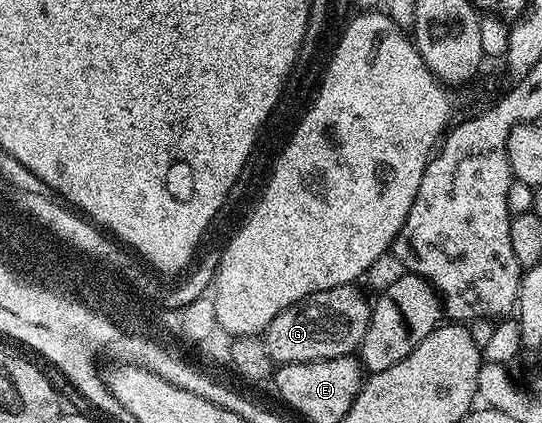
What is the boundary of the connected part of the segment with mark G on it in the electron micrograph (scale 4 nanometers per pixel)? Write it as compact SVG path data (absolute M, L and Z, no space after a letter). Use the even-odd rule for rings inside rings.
M358 285L338 286L311 294L295 306L285 308L268 324L261 337L269 348L272 363L312 362L354 355L371 319L372 303L367 302Z

